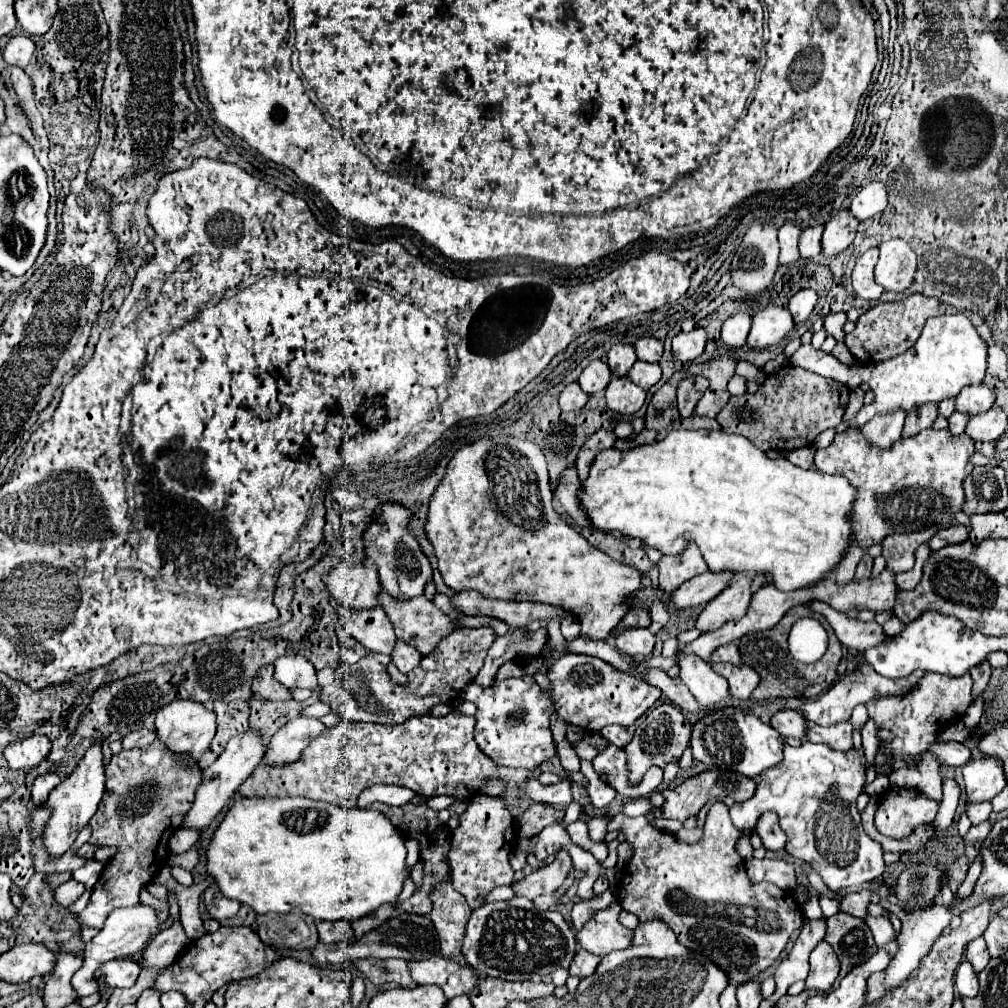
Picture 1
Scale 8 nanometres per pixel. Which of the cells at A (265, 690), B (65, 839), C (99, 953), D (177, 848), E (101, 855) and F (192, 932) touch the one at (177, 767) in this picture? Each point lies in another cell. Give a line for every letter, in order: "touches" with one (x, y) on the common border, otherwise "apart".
A: apart
B: touches (102, 795)
C: touches (114, 909)
D: touches (168, 840)
E: touches (110, 845)
F: touches (157, 874)

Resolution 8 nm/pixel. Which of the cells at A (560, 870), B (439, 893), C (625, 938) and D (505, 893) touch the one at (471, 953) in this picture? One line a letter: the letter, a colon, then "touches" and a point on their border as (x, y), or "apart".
A: touches (524, 897)
B: touches (463, 936)
C: touches (575, 939)
D: touches (501, 900)

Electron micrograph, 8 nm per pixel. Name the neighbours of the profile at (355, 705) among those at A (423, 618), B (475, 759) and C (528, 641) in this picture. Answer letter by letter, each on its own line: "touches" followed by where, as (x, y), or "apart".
A: touches (438, 643)
B: touches (384, 723)
C: touches (484, 659)

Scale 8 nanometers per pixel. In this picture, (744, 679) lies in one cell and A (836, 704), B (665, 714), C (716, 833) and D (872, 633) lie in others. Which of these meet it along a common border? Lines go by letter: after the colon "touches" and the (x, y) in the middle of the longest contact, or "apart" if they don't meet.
A: apart
B: apart
C: apart
D: apart

